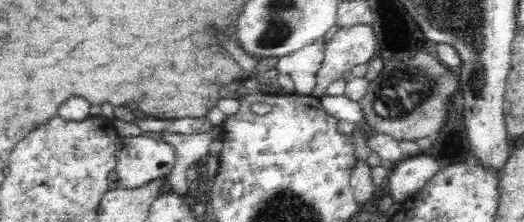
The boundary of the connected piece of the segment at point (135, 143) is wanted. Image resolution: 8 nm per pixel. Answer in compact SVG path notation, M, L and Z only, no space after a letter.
M146 136L120 138L116 154L116 172L120 188L136 190L160 180L176 166L176 150L166 140Z

